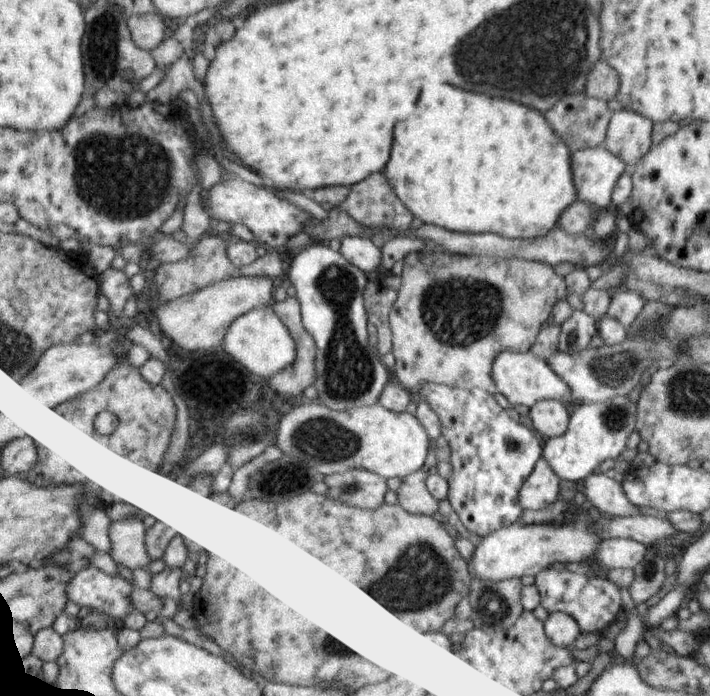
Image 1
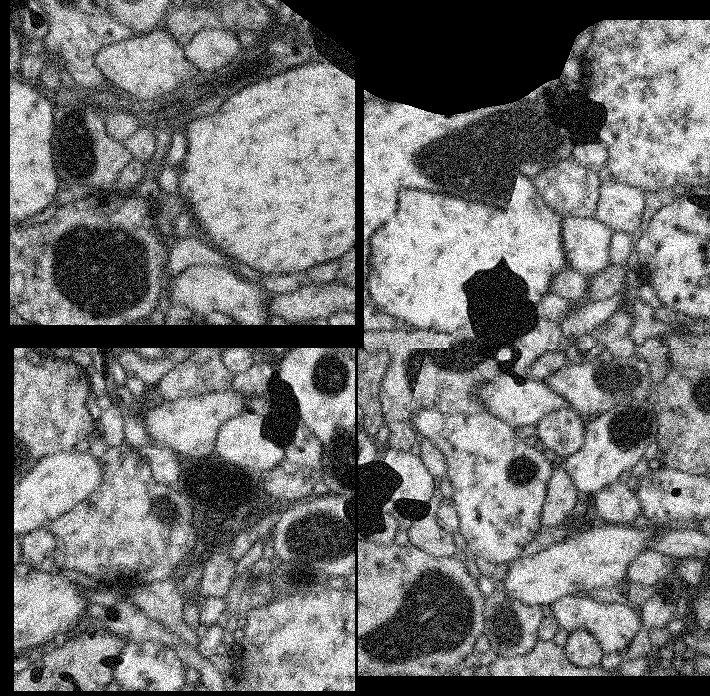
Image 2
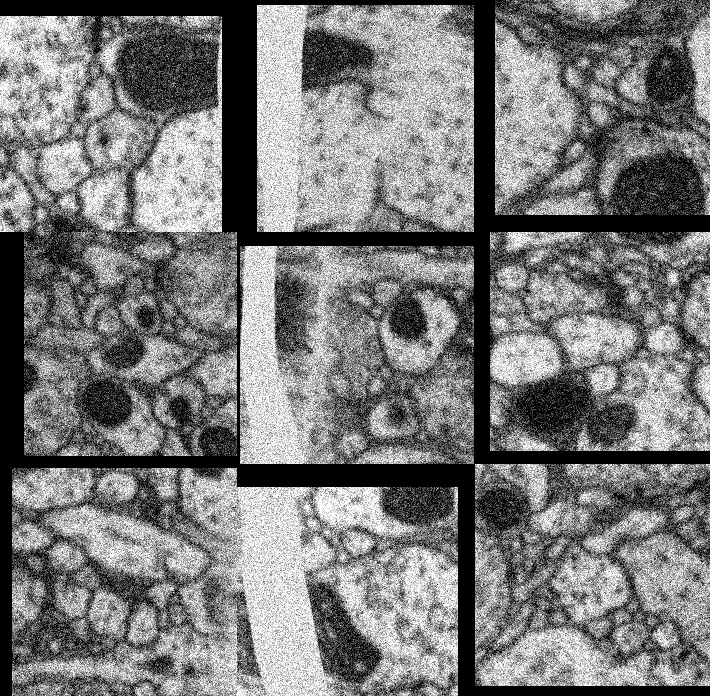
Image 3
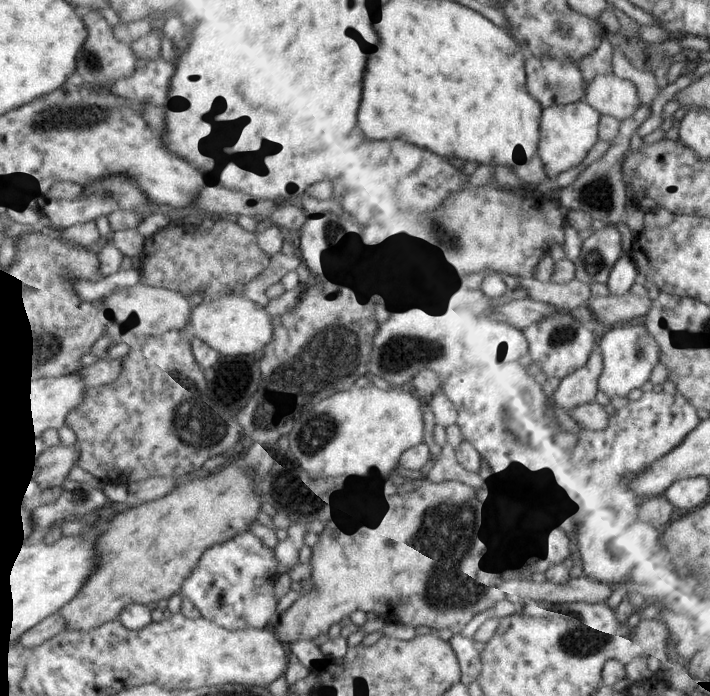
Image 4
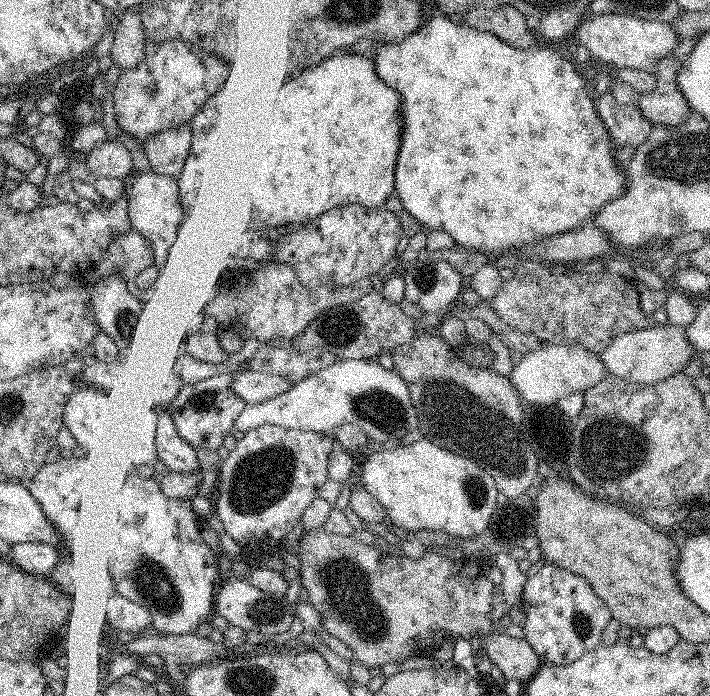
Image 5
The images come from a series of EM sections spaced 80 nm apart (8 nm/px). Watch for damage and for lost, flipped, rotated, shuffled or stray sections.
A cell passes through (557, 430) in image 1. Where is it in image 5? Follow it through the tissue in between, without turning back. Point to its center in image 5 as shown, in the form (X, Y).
(203, 414)

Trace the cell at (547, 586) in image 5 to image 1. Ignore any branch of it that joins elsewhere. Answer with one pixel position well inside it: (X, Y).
(110, 596)

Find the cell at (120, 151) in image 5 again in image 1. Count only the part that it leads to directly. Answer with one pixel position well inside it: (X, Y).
(630, 136)

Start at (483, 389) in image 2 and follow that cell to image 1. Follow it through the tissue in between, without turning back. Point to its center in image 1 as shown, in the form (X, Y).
(522, 378)

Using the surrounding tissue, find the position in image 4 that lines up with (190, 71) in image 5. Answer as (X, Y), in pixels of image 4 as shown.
(520, 10)

